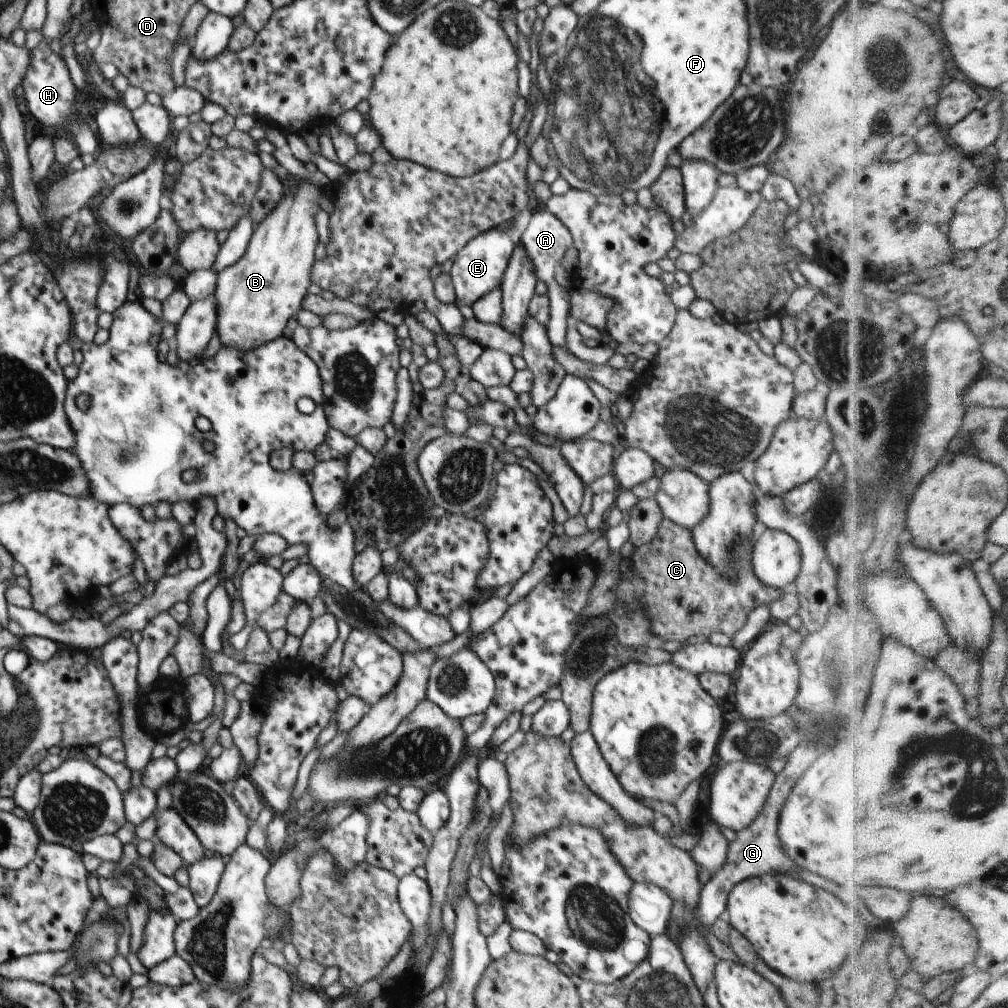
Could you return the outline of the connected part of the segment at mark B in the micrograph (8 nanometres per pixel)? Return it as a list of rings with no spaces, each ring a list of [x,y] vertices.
[[[300,178],[294,191],[286,190],[276,208],[255,227],[244,256],[217,274],[214,301],[217,306],[216,332],[222,347],[248,352],[283,336],[288,320],[299,313],[308,294],[311,268],[319,234],[315,212],[323,188]]]

